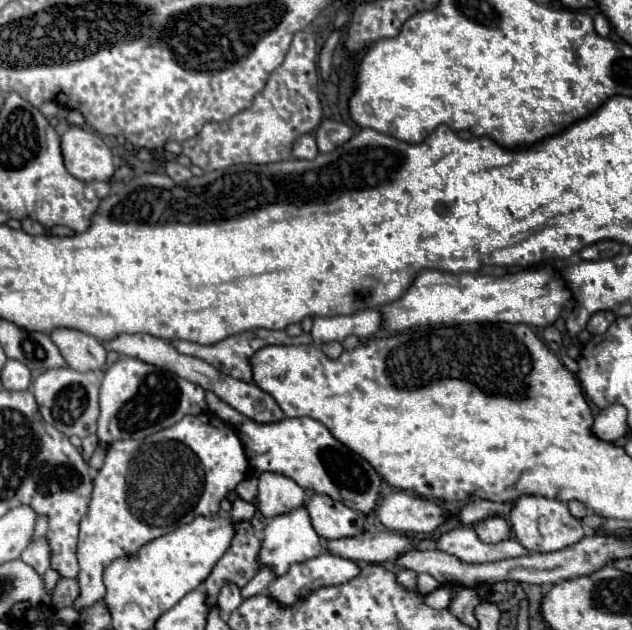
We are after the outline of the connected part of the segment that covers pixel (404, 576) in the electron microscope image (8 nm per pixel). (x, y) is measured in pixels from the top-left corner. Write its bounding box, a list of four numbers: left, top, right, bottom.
[395,570,417,592]

